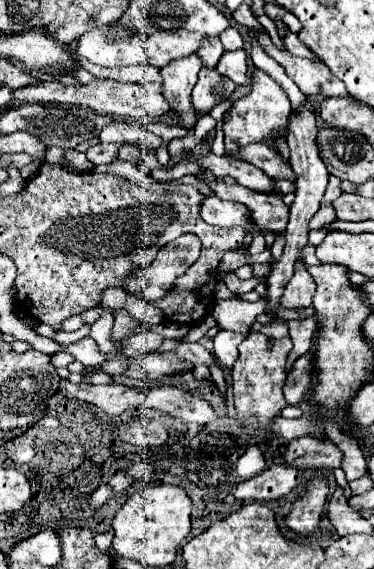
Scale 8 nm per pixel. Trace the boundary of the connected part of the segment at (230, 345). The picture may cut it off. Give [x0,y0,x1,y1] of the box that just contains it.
[213,330,245,368]

